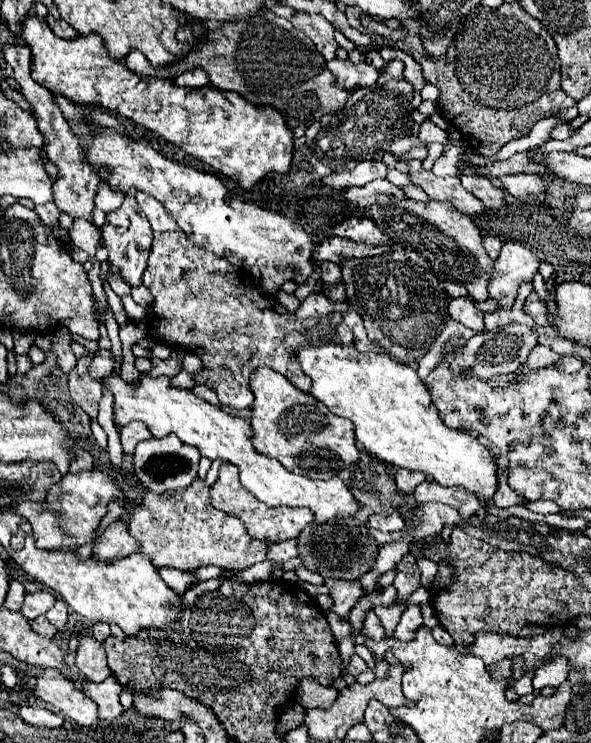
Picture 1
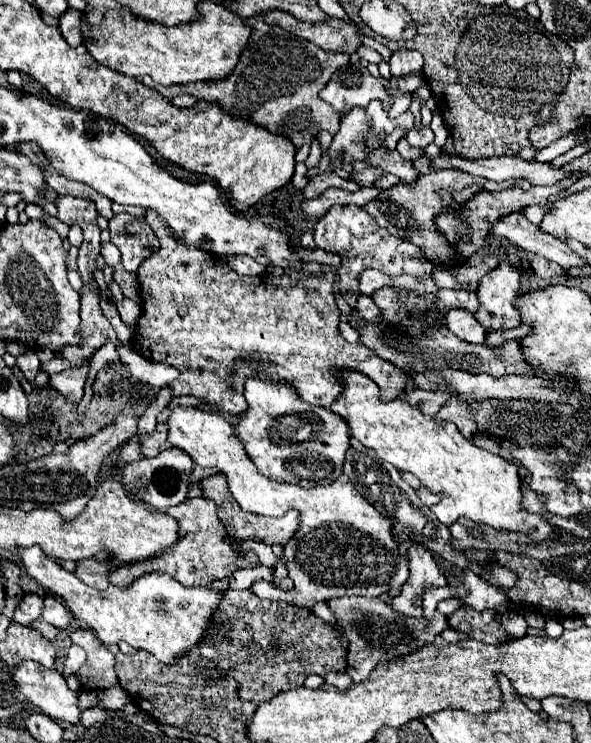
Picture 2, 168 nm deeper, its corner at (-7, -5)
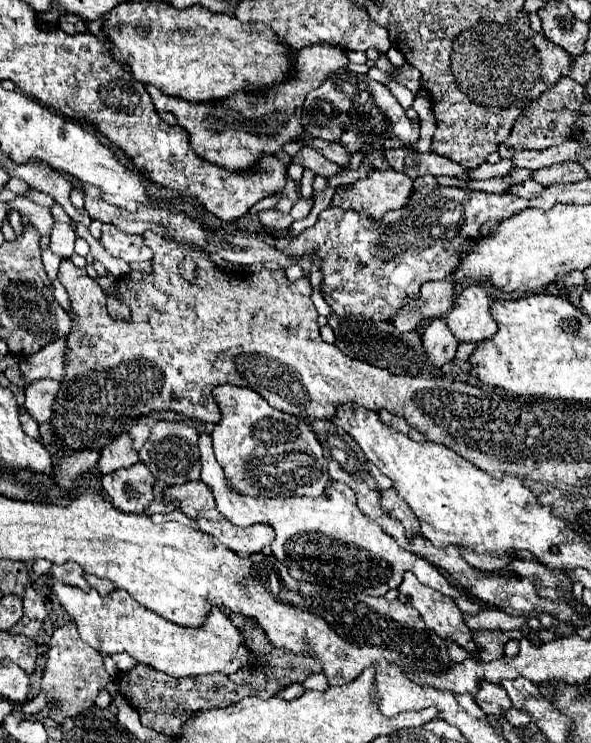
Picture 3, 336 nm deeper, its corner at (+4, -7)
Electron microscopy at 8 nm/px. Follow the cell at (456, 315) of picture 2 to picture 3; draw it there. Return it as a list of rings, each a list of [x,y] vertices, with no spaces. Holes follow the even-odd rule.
[[[433,319],[423,333],[423,347],[429,355],[429,363],[437,363],[437,367],[441,367],[441,363],[449,363],[449,359],[455,357],[457,345],[459,341],[443,319]]]

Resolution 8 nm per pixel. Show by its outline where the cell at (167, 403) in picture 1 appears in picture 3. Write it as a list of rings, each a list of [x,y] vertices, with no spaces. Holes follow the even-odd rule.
[[[199,433],[199,453],[201,481],[213,489],[217,509],[239,527],[249,527],[253,523],[271,523],[275,529],[273,555],[289,569],[289,575],[293,575],[293,579],[329,587],[353,585],[361,593],[381,597],[389,589],[397,589],[401,585],[405,571],[413,571],[421,583],[427,583],[443,595],[451,595],[463,613],[479,613],[479,601],[471,601],[461,591],[453,589],[451,583],[429,561],[399,547],[393,537],[389,537],[373,519],[369,519],[357,507],[355,491],[349,489],[349,485],[329,479],[325,493],[319,497],[247,497],[229,487],[221,465],[215,461],[209,433]]]

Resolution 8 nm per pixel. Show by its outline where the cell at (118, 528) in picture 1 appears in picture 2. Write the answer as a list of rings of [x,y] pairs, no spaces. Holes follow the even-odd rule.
[[[84,559],[84,561],[76,563],[74,573],[76,573],[76,577],[80,577],[80,581],[84,581],[86,585],[90,585],[94,589],[102,591],[110,585],[108,583],[108,573],[110,573],[108,563],[98,563],[96,559]]]

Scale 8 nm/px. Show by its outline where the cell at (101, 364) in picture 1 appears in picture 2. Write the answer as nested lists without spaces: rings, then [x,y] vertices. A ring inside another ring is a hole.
[[[88,367],[84,369],[66,369],[66,371],[60,371],[52,377],[48,377],[48,385],[56,391],[60,391],[60,395],[64,395],[66,399],[70,399],[72,403],[78,403],[82,399],[82,393],[84,393],[84,383],[86,383],[86,375],[88,375]]]

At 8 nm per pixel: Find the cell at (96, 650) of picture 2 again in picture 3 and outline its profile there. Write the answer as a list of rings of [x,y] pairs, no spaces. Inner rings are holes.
[[[65,623],[63,627],[59,627],[49,641],[49,659],[47,659],[45,675],[41,679],[41,689],[47,691],[47,701],[61,703],[61,709],[51,713],[51,717],[57,723],[63,723],[65,717],[91,709],[97,693],[105,689],[107,681],[111,681],[111,677],[105,671],[101,653],[79,639],[75,623]]]

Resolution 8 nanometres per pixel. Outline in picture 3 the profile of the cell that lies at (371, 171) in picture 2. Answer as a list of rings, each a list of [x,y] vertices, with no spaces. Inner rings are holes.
[[[303,147],[303,149],[293,157],[293,163],[301,163],[303,167],[315,171],[317,175],[321,175],[321,177],[325,177],[325,179],[335,177],[337,173],[343,171],[337,163],[329,161],[329,159],[323,157],[317,149],[311,149],[311,147]]]

